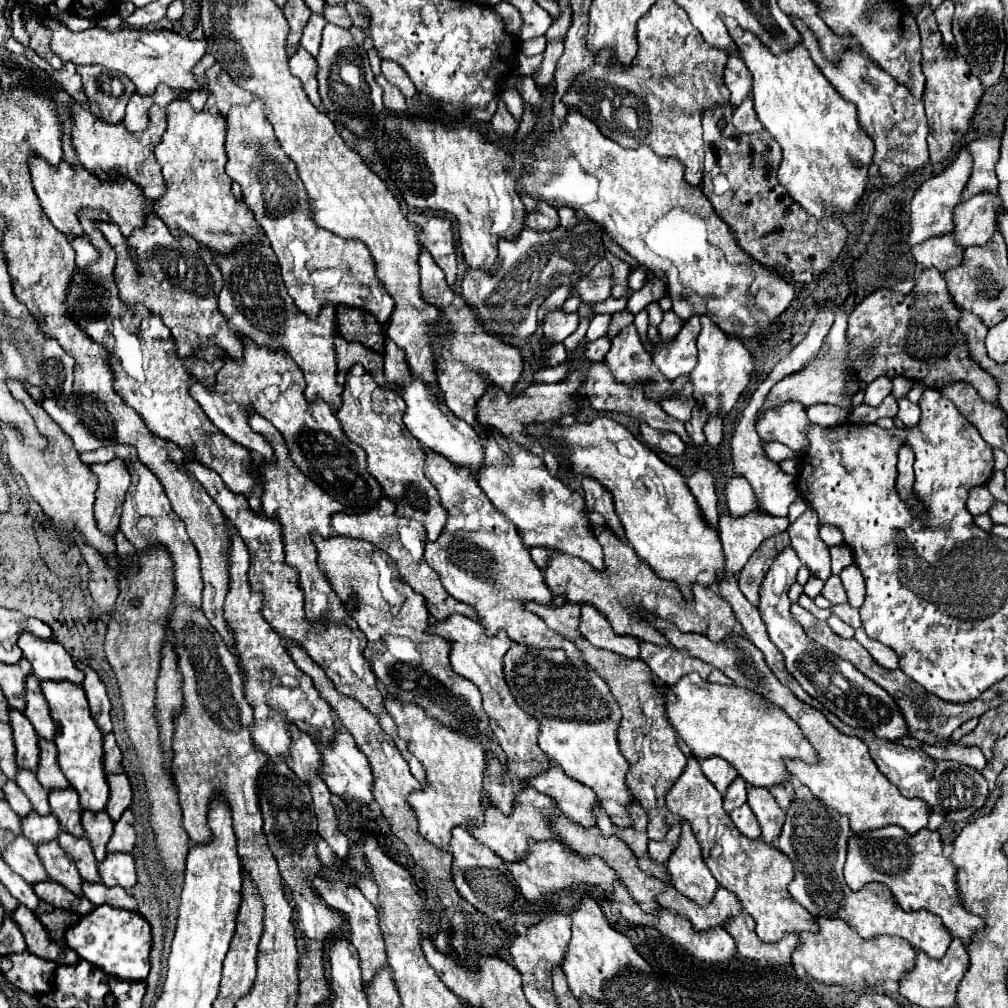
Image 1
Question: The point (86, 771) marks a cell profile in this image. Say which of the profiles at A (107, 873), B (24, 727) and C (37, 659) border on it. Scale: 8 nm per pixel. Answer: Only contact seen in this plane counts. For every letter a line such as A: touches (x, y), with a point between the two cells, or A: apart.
A: apart
B: apart
C: touches (61, 680)

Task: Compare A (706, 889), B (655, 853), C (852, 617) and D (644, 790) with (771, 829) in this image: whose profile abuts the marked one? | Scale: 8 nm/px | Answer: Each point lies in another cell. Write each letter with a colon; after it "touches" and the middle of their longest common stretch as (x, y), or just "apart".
A: apart
B: apart
C: apart
D: apart

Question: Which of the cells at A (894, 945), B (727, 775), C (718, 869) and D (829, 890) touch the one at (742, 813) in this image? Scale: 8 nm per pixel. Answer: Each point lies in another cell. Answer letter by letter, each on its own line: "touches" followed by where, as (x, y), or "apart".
A: apart
B: apart
C: touches (739, 830)
D: apart

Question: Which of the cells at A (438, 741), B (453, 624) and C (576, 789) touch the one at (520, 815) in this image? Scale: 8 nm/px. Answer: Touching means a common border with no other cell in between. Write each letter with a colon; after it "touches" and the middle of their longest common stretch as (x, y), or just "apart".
A: touches (482, 813)
B: touches (512, 802)
C: touches (547, 795)

